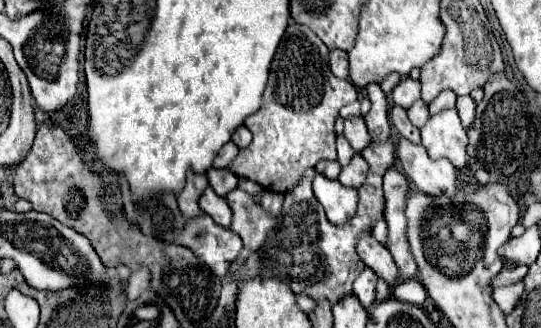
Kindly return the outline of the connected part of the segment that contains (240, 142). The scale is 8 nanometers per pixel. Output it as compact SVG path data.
M240 125L234 133L232 133L232 141L242 149L242 147L248 147L250 145L250 141L252 141L252 133L244 127L244 125Z

